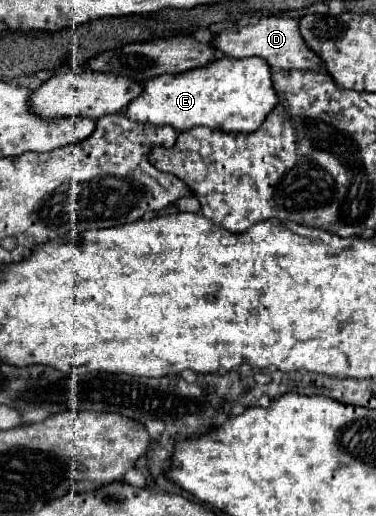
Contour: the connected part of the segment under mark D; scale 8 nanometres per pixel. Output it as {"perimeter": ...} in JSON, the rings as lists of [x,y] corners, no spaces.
{"perimeter":[[[266,16],[258,24],[248,26],[232,26],[228,30],[222,30],[218,36],[214,36],[212,44],[232,58],[248,58],[248,56],[260,56],[264,58],[270,68],[282,68],[282,70],[316,70],[324,66],[322,58],[308,48],[304,42],[298,22],[288,16]]]}

